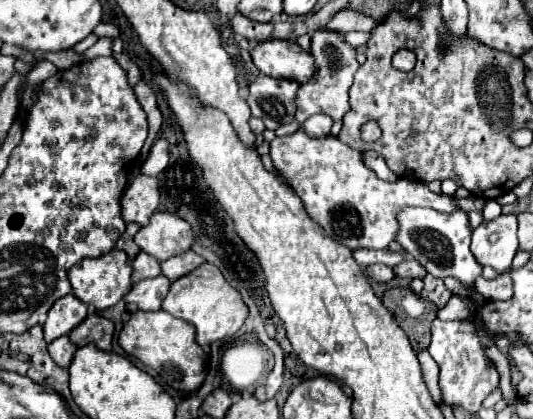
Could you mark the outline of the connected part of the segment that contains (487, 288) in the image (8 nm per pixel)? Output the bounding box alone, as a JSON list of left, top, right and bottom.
[477,272,513,300]

